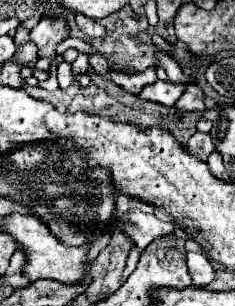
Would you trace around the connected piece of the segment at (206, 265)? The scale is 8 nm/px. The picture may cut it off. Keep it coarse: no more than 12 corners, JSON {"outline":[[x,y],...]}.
{"outline":[[188,251],[194,287],[214,279],[214,267],[204,253]]}

